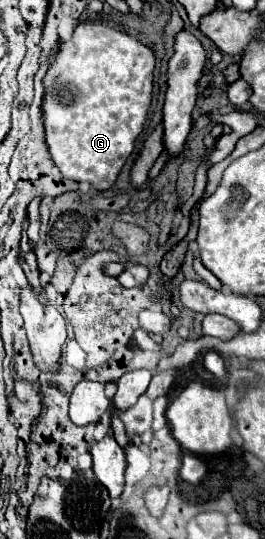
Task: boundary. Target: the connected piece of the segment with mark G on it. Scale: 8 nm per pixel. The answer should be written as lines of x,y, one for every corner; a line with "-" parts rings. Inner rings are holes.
80,23
70,41
60,41
48,57
48,71
42,77
44,129
56,167
66,179
88,181
96,189
110,189
122,165
134,151
134,141
142,133
148,105
152,101
154,51
136,37
110,29
106,25

